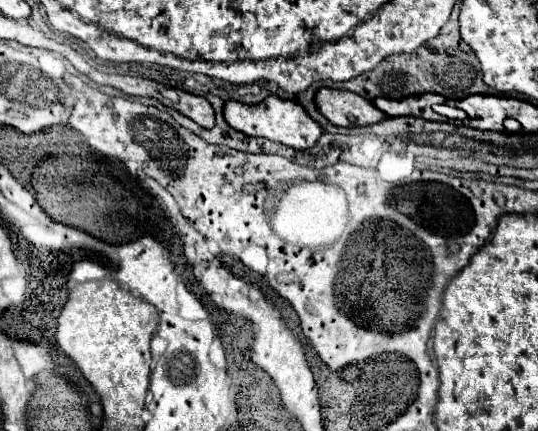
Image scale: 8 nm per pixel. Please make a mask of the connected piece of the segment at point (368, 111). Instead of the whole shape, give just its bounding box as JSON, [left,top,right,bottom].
[316,87,388,127]

